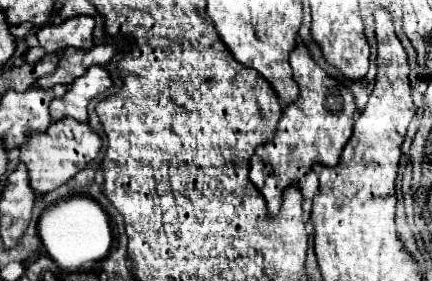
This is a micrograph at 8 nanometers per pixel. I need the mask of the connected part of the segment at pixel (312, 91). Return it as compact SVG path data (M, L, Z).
M298 45L290 53L290 65L294 81L300 87L300 97L294 105L288 105L278 121L276 135L270 143L260 145L250 159L250 181L262 193L268 205L268 213L276 215L282 205L282 193L288 185L298 183L316 163L332 167L338 165L340 153L352 135L356 103L352 93L336 79L328 77L310 57L308 49Z

